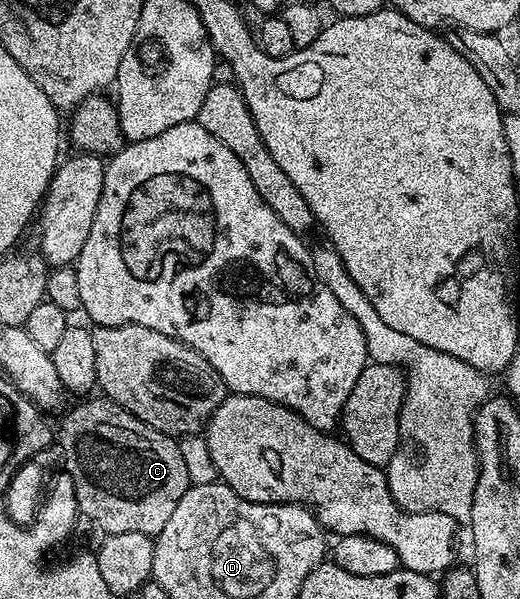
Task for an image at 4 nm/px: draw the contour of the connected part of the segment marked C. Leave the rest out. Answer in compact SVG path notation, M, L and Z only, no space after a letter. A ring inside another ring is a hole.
M84 398L77 408L72 408L64 416L60 428L58 424L58 448L64 451L64 464L66 467L66 475L74 482L74 494L76 495L76 506L81 517L84 516L96 528L101 528L101 533L113 536L114 534L130 534L137 532L138 534L146 534L155 538L162 530L162 526L166 526L166 522L170 522L170 514L174 514L174 506L178 506L178 502L182 498L182 494L186 494L186 490L190 487L188 475L186 474L186 462L182 462L182 454L180 453L180 445L173 437L166 436L164 433L154 430L146 422L139 420L133 412L127 412L122 406L118 406L114 401L107 398L99 398L100 400L88 400L92 398Z

